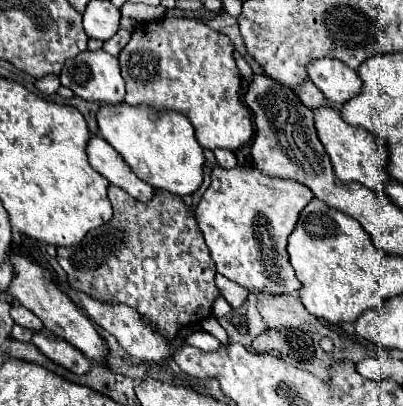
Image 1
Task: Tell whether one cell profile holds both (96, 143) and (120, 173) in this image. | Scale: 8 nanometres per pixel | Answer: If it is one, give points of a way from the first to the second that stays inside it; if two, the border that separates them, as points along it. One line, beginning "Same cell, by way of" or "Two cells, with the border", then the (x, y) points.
Same cell, by way of (109, 158)

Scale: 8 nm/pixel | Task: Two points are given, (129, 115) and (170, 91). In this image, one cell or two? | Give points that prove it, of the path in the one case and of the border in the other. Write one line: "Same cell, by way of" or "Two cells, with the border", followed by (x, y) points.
Two cells, with the border (124, 102), (127, 102), (130, 106), (149, 106), (151, 109), (160, 112), (172, 111), (183, 114), (194, 126), (196, 138), (203, 149)

